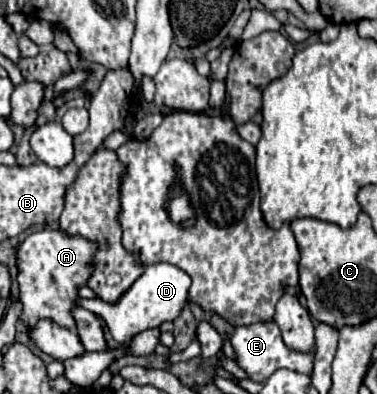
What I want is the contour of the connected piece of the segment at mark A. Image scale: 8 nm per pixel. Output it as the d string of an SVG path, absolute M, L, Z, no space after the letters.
M43 229L31 233L19 247L17 265L19 265L19 289L21 289L21 303L23 315L21 319L27 325L35 325L39 319L47 317L61 327L73 329L73 319L69 319L69 311L75 307L77 287L85 285L93 267L91 259L97 251L97 245L89 239L81 237L67 237L63 231Z

